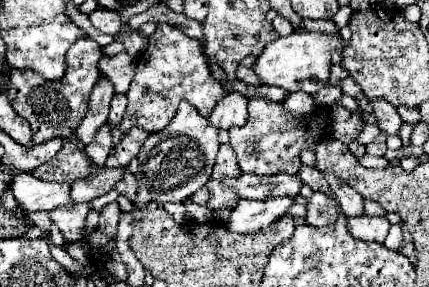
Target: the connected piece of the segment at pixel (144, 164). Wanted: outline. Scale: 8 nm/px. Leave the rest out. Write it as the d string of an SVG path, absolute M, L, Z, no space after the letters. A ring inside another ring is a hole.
M182 100L172 124L160 132L150 134L138 152L138 196L134 208L142 208L148 202L164 204L184 202L186 198L190 198L208 182L218 148L218 128L210 126L210 122L204 120L192 104Z

